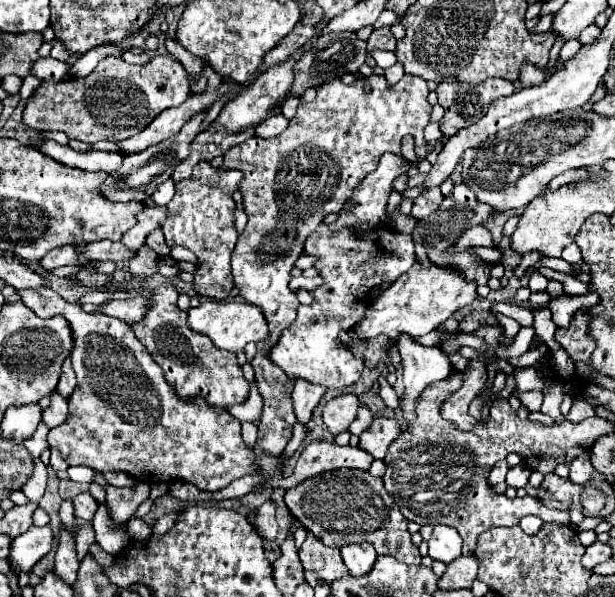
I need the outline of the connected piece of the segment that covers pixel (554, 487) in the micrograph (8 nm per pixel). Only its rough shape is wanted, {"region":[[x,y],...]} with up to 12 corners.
{"region":[[548,473],[538,499],[550,509],[580,509],[582,485]]}

